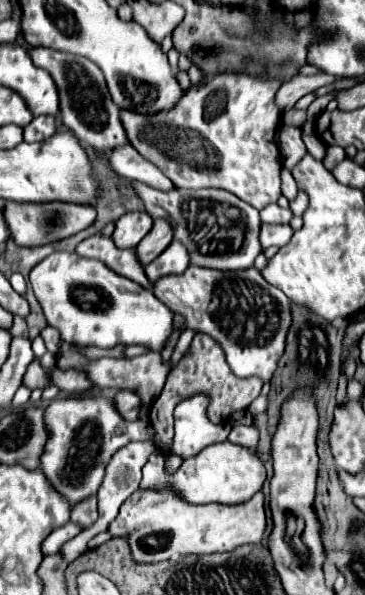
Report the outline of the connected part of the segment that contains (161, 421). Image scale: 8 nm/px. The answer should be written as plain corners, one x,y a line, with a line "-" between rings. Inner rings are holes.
195,333
189,353
167,375
161,395
151,403
149,421
155,431
155,437
157,437
157,441
161,441
161,447
167,447
171,443
171,439
173,439
171,411
175,409
175,405
179,405
183,399
191,397
193,393
201,393
201,391
209,393
211,395
211,403
207,409
209,419
215,423
227,423
229,417
233,415
233,411
243,411
251,405
251,401
261,393
261,387
263,387
263,381
259,377
247,377
247,379
235,377
225,361
223,347
215,339
211,339
207,333

